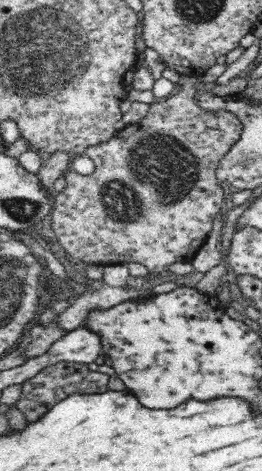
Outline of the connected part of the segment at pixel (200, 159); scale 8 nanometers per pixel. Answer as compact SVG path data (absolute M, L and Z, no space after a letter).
M184 75L181 77L182 88L178 90L178 95L173 93L166 95L163 100L159 102L154 101L150 104L149 110L145 117L143 117L136 124L126 125L121 130L115 132L110 141L106 143L98 143L85 149L84 154L90 157L96 169L90 175L80 175L75 170L65 172L66 187L54 197L53 208L51 209L50 221L60 247L77 259L79 262L85 262L87 265L102 264L129 264L139 263L144 265L150 273L158 274L165 273L168 265L172 263L188 263L198 253L198 250L206 243L212 229L214 229L215 215L220 211L224 205L224 189L220 187L219 180L216 176L216 170L219 161L230 151L230 147L240 139L242 131L241 121L231 111L206 111L197 104L197 97L201 92L201 88L197 83L197 76Z

